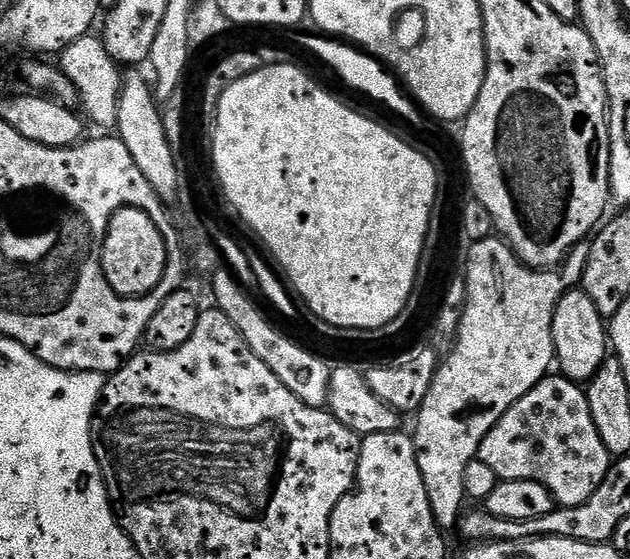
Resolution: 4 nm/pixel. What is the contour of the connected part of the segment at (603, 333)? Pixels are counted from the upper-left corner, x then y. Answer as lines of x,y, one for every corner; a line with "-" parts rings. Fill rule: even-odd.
575,287
558,300
552,319
552,339
554,340
554,359
561,376
575,383
588,383
594,378
598,366
608,356
608,325
596,311
592,299
581,287

